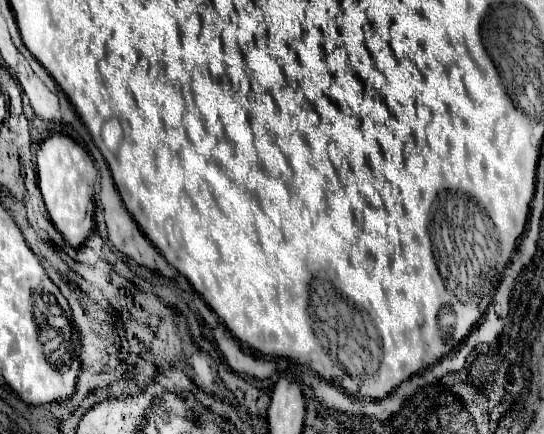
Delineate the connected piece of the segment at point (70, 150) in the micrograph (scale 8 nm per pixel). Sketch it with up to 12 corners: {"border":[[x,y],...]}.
{"border":[[52,134],[36,172],[52,224],[72,248],[94,232],[94,162]]}

